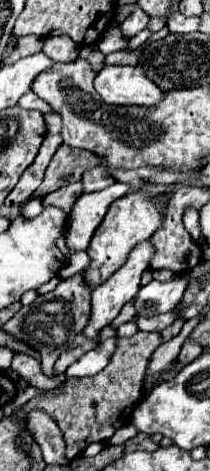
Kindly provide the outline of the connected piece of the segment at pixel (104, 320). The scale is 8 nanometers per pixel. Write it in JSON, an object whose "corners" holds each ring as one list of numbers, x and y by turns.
{"corners":[[150,240,140,242,140,244,130,252,126,264,124,264,120,270,116,270,106,282,102,282,100,286,94,288,94,292,92,292,92,316,90,316,88,326,84,328,84,336,86,336,86,338,96,340,100,328,112,324,112,320,120,314,122,306,124,306,126,302,130,302,130,300,138,294,138,290,140,290,140,278,142,278,144,270,150,268,152,256,154,256,154,246,150,244]]}

